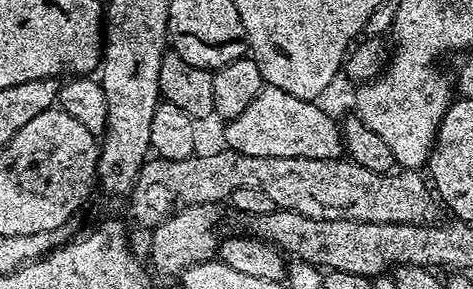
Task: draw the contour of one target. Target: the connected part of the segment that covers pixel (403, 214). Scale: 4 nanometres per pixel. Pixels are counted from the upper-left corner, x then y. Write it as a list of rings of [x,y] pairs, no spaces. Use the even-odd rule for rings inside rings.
[[[221,149],[221,151],[212,151],[209,155],[198,153],[182,161],[170,161],[159,157],[145,160],[142,169],[136,175],[128,201],[134,213],[133,222],[148,228],[153,228],[168,218],[177,210],[177,207],[190,207],[204,203],[220,205],[223,199],[224,202],[231,200],[234,189],[259,189],[260,192],[266,193],[266,197],[270,197],[270,201],[274,201],[277,209],[302,213],[302,217],[349,219],[367,223],[432,223],[435,220],[438,203],[425,176],[420,174],[421,172],[416,169],[400,169],[386,175],[370,173],[370,169],[362,169],[362,165],[344,157],[338,159],[246,157],[246,153]]]

